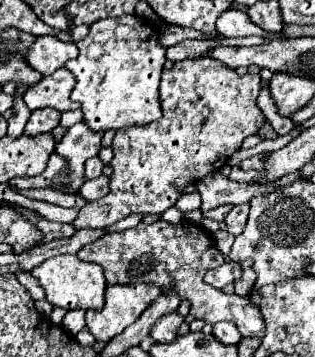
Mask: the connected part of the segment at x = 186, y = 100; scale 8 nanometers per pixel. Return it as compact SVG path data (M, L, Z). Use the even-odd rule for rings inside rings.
M209 57L177 61L173 69L163 71L159 91L163 117L153 125L115 133L111 191L79 211L75 229L105 229L131 213L167 211L181 197L185 185L221 171L243 139L255 135L265 123L261 109L257 109L261 77L237 75Z

